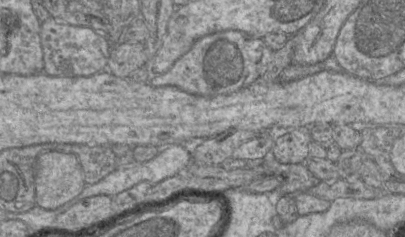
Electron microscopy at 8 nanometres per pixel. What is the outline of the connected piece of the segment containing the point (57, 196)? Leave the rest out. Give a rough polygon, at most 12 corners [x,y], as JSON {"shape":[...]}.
{"shape":[[76,155],[35,163],[36,205],[55,210],[86,183]]}

